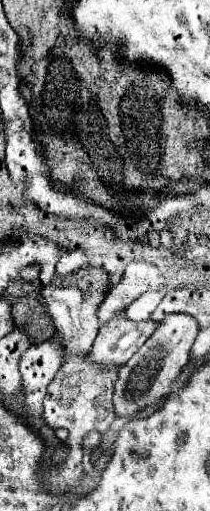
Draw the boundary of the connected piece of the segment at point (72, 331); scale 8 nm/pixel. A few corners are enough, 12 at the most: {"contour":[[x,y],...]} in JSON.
{"contour":[[101,268],[57,276],[41,296],[65,358],[99,334],[111,278]]}

